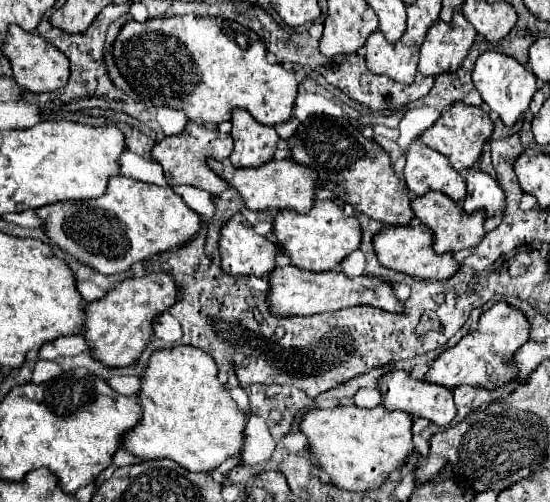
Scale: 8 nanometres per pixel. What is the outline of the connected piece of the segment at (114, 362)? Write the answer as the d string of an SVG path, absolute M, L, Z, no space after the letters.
M147 273L145 277L131 277L119 281L111 291L105 293L99 301L91 301L85 305L85 333L83 337L93 343L91 355L95 361L101 361L105 367L127 367L135 363L135 359L141 355L143 347L153 335L153 319L167 311L175 303L175 281L167 273Z

